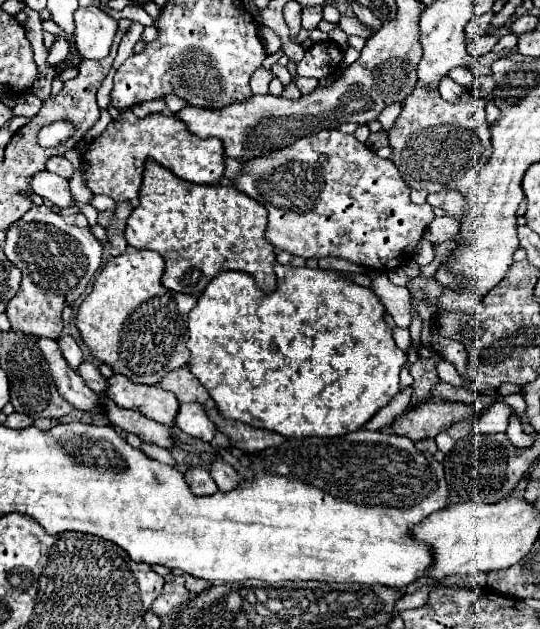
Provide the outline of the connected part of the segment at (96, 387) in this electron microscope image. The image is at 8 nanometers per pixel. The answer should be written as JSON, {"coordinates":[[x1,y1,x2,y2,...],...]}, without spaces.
{"coordinates":[[81,362,75,372,85,380,85,384,87,384,93,392,101,394,101,390,105,390,105,378,99,374,99,370,97,370,95,364,91,364,91,362]]}

